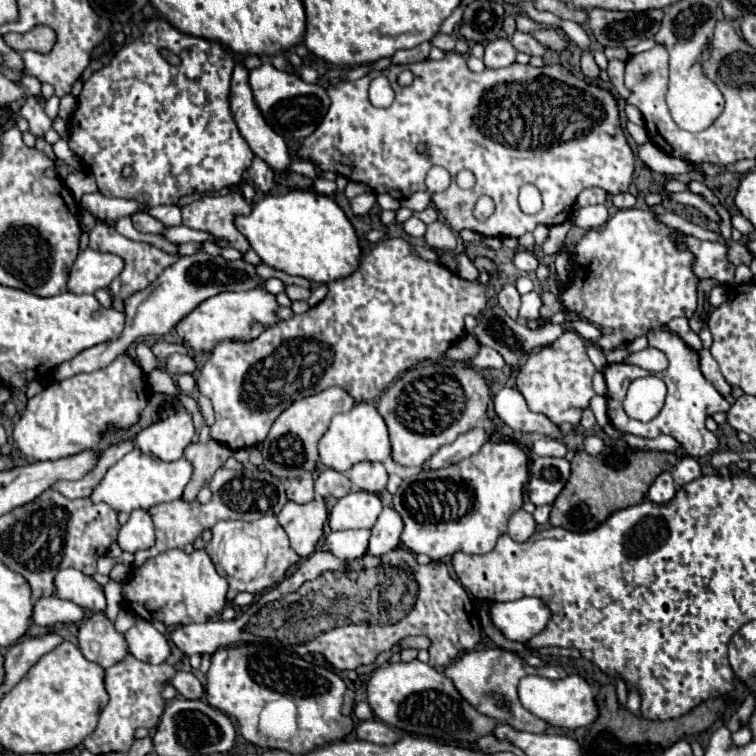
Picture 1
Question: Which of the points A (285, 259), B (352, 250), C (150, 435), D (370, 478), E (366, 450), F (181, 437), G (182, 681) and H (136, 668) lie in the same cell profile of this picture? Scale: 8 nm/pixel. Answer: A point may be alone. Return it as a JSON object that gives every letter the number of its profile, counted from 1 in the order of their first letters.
{"A":1,"B":1,"C":2,"D":3,"E":4,"F":2,"G":5,"H":6}

